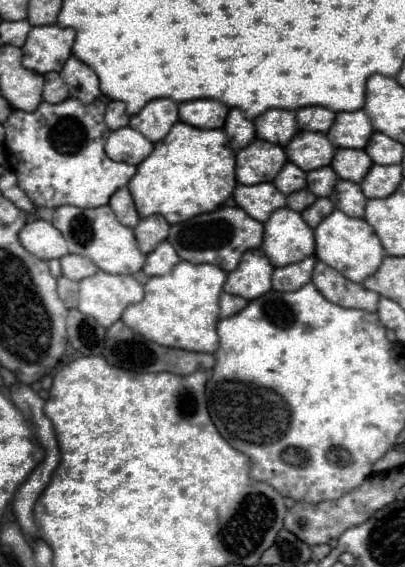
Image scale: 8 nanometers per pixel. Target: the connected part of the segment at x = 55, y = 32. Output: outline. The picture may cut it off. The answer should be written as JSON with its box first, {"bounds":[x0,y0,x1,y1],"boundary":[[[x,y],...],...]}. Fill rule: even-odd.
{"bounds":[23,24,73,74],"boundary":[[[57,24],[31,28],[29,38],[23,46],[25,68],[39,74],[61,72],[65,60],[71,56],[73,40],[73,28],[61,28]]]}

